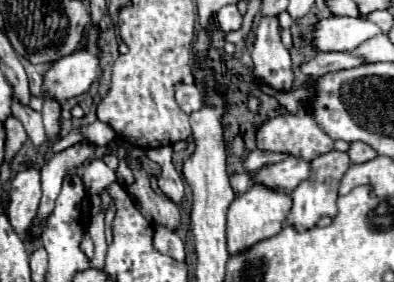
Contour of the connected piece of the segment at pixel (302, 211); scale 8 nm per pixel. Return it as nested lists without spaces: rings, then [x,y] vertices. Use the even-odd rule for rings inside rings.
[[[329,151],[325,155],[319,155],[311,161],[311,175],[309,179],[301,181],[293,191],[291,191],[291,199],[293,199],[293,205],[289,209],[289,215],[287,215],[287,221],[285,225],[293,227],[295,231],[307,231],[311,227],[317,225],[317,221],[321,217],[335,217],[337,215],[337,189],[339,189],[339,181],[341,177],[345,175],[345,171],[349,169],[351,161],[349,161],[349,155],[347,153],[341,153],[341,151]]]

